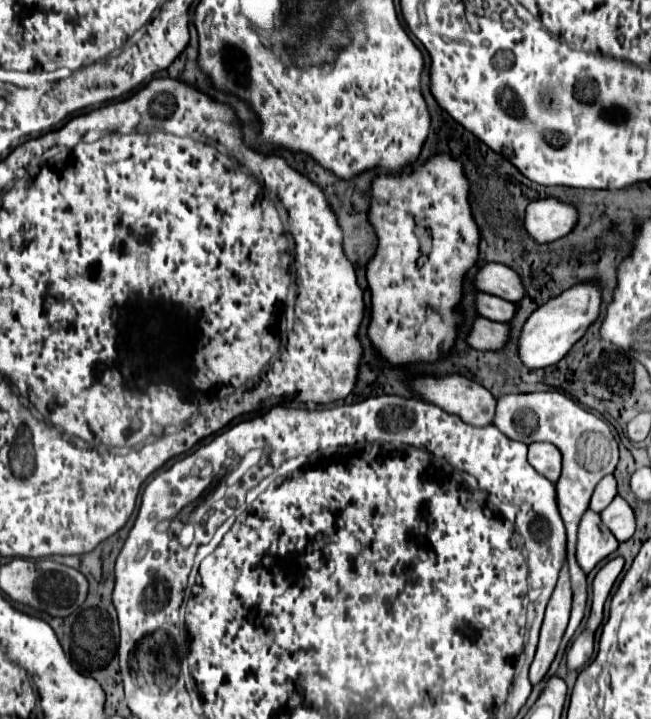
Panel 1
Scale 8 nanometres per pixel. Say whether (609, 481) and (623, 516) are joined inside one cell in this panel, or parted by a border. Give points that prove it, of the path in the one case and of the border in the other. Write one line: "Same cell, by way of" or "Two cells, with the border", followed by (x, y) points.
Two cells, with the border (601, 514), (601, 511), (604, 511), (611, 504), (611, 501), (613, 501), (613, 499), (618, 495)

